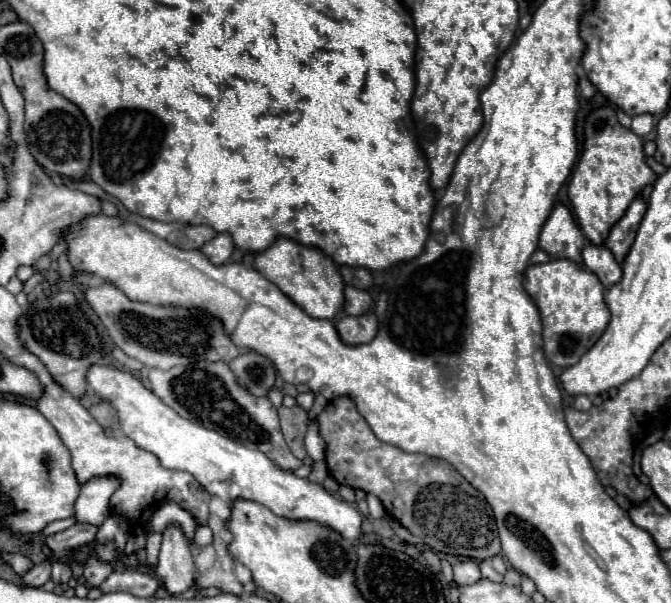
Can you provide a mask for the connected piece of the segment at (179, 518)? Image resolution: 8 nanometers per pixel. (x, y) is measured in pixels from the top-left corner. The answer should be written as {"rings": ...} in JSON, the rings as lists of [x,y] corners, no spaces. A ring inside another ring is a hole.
{"rings":[[[165,503],[165,505],[161,505],[151,515],[151,519],[145,523],[145,533],[161,533],[171,523],[181,525],[185,537],[191,541],[193,531],[197,527],[197,519],[193,515],[189,515],[189,511],[185,511],[179,503]]]}

